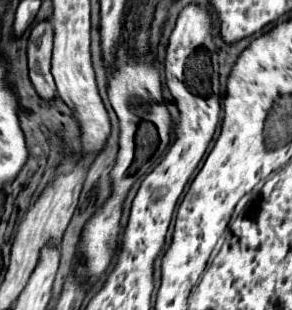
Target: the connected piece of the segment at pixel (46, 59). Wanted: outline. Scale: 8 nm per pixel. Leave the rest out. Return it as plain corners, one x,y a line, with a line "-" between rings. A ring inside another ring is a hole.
44,19
30,29
30,39
28,39
30,81
42,101
52,101
56,97
56,85
50,73
52,35
54,35
52,25
48,19

